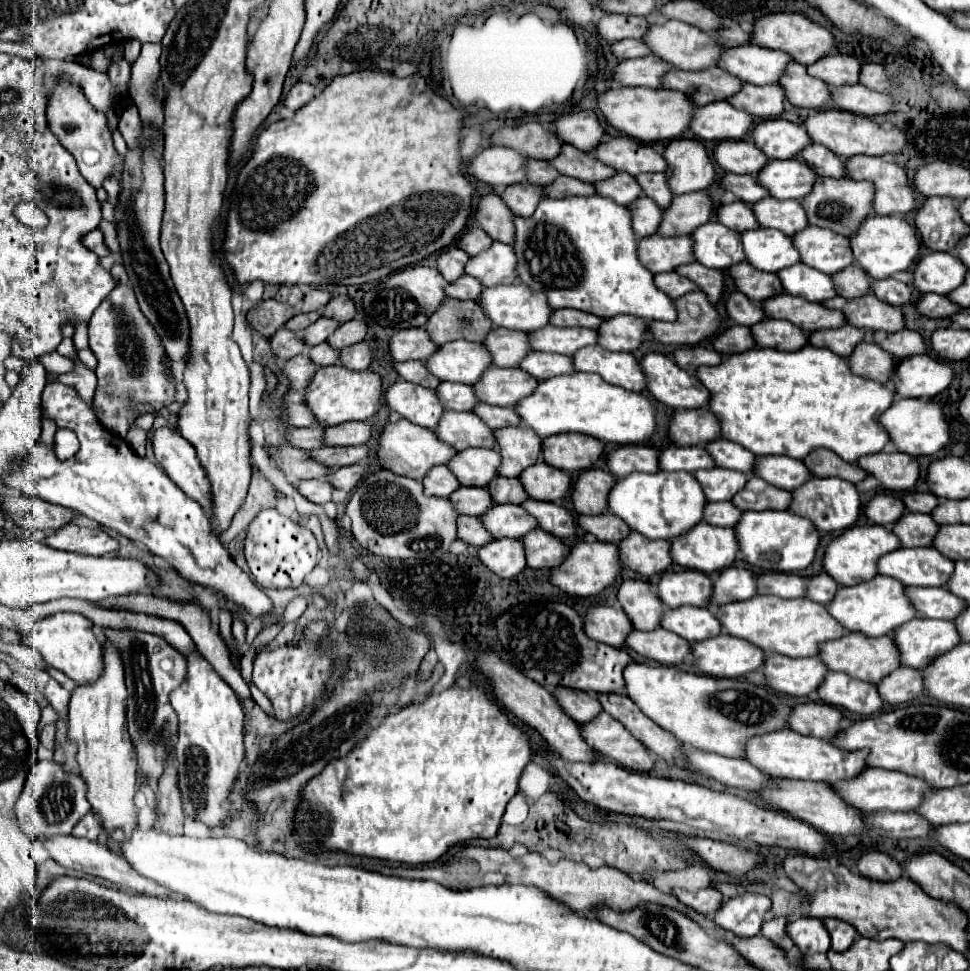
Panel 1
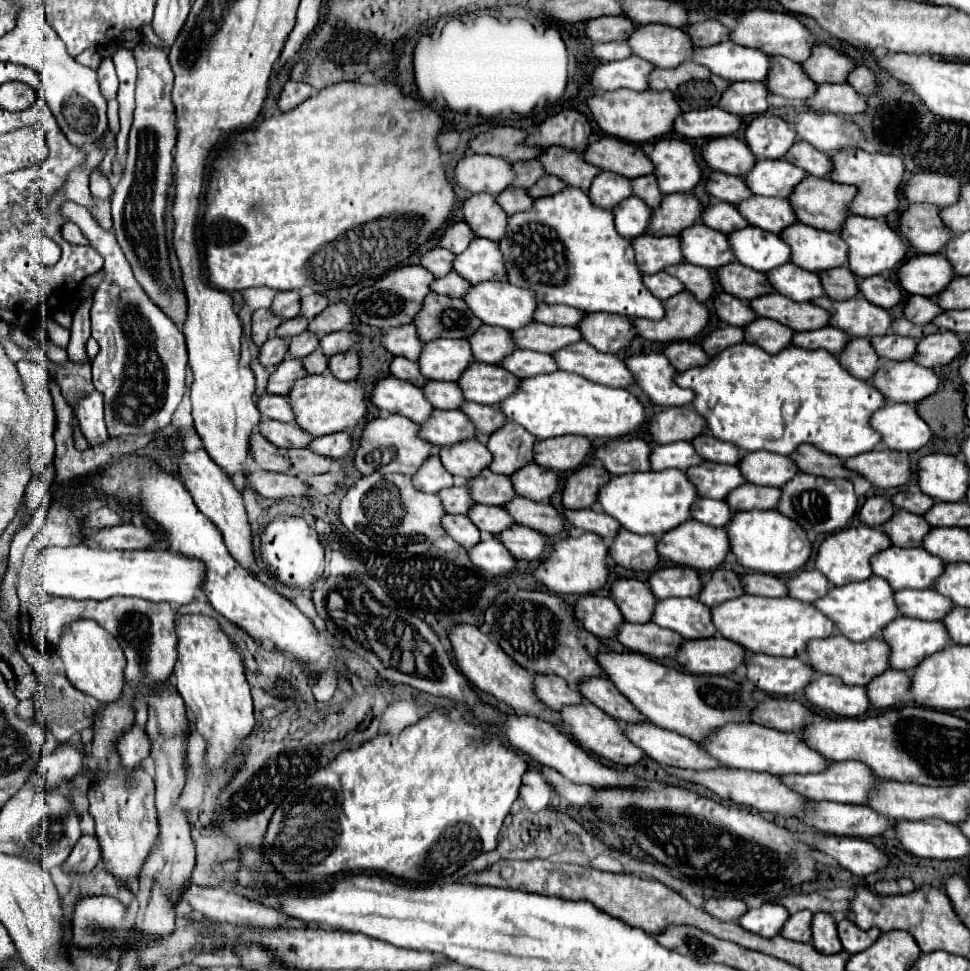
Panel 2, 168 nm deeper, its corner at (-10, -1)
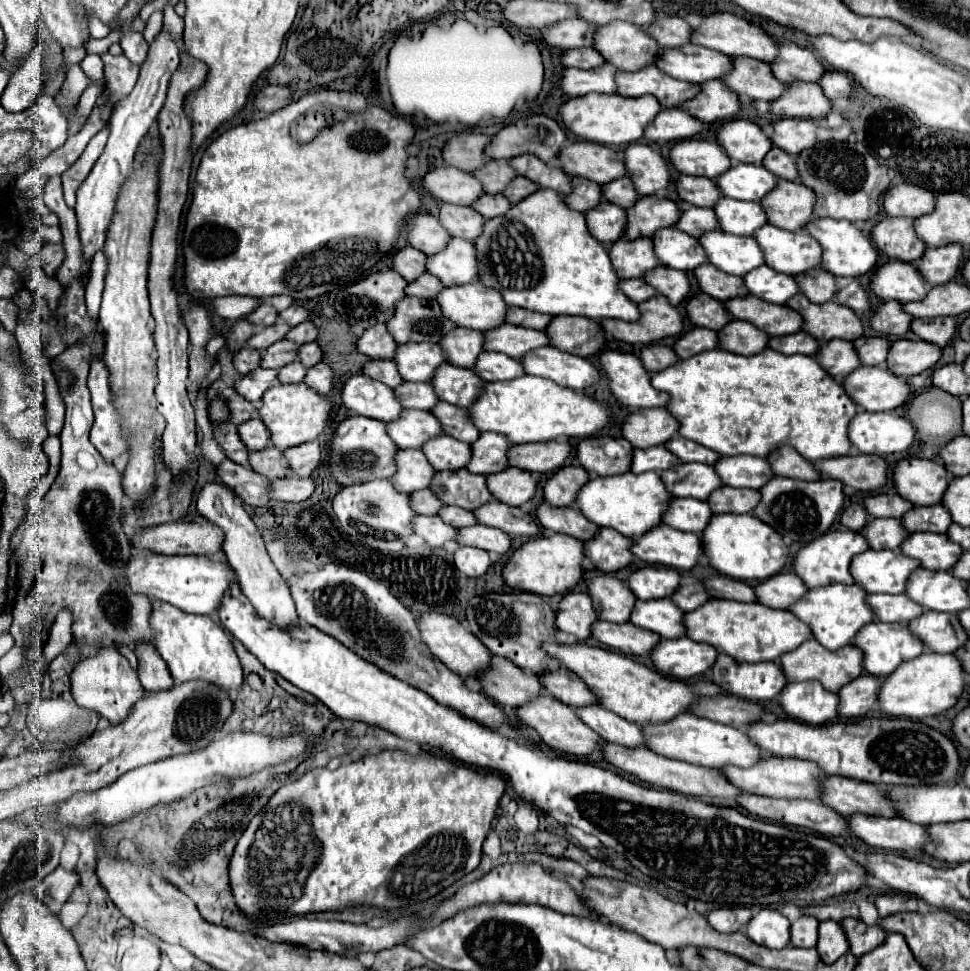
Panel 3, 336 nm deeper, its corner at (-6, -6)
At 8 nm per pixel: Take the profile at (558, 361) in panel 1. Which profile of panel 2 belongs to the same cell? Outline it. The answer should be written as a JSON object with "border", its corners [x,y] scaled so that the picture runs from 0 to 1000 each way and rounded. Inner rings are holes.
{"border":[[[531,360],[516,373],[516,377],[535,389],[547,389],[572,383],[572,371],[568,365],[558,365],[547,360]]]}

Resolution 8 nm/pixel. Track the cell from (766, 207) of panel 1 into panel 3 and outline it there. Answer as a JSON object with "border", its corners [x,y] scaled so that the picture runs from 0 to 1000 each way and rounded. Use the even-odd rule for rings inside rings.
{"border":[[[743,203],[737,209],[737,219],[741,223],[743,238],[754,242],[776,242],[778,236],[791,230],[785,211],[774,207],[754,207]]]}

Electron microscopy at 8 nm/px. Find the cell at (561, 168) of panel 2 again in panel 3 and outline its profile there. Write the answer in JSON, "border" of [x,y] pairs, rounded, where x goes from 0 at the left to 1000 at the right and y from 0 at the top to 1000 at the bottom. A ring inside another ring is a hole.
{"border":[[[535,160],[527,164],[525,170],[531,174],[533,180],[547,184],[552,191],[560,195],[570,195],[576,201],[589,199],[589,182],[576,172],[566,172],[552,160]]]}

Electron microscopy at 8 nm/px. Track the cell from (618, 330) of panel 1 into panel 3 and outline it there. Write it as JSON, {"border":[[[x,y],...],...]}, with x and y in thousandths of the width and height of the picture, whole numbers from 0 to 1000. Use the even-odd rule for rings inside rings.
{"border":[[[574,324],[570,326],[562,343],[564,347],[568,347],[568,357],[597,368],[613,366],[624,353],[622,339],[618,337],[618,333],[605,326]]]}

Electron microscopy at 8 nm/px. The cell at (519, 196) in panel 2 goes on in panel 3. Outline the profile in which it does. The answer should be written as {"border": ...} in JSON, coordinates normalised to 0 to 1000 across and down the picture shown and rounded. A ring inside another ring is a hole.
{"border":[[[498,201],[498,203],[494,203],[494,207],[490,207],[490,211],[486,211],[492,219],[496,219],[500,226],[504,226],[504,223],[514,223],[514,221],[519,221],[525,213],[527,213],[527,209],[519,203],[519,201]]]}

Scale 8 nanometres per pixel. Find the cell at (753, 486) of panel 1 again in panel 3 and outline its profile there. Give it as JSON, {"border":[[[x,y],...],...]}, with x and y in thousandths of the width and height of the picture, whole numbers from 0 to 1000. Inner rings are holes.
{"border":[[[745,499],[745,504],[737,504],[729,514],[735,528],[774,528],[782,518],[785,508],[778,504],[758,504]]]}

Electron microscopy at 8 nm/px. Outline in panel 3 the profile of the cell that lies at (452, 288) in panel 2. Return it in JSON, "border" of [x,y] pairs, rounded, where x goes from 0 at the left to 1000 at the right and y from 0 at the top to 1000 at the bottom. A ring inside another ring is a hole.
{"border":[[[436,281],[436,285],[420,291],[420,298],[418,298],[418,304],[424,306],[436,306],[436,308],[446,308],[453,300],[457,298],[457,294],[446,285],[446,283],[440,283]]]}

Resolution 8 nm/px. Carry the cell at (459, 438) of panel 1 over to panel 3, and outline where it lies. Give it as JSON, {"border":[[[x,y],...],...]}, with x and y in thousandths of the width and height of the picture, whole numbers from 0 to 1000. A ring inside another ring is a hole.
{"border":[[[415,421],[415,429],[411,429],[411,434],[401,434],[397,438],[399,448],[407,454],[411,462],[432,462],[444,450],[457,446],[455,436],[442,423],[428,421]]]}

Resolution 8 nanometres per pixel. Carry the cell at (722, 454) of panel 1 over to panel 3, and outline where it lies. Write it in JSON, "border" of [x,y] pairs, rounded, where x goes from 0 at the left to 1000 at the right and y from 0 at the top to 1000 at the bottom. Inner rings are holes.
{"border":[[[694,450],[692,454],[688,454],[686,458],[688,462],[692,462],[692,467],[696,467],[702,475],[721,475],[721,477],[729,477],[729,479],[737,479],[737,475],[741,473],[741,469],[716,454],[704,452],[704,450]]]}

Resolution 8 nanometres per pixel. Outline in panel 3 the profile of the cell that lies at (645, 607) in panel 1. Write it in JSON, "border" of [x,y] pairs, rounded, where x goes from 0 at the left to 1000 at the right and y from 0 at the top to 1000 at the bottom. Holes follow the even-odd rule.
{"border":[[[618,592],[605,598],[607,615],[618,631],[618,637],[630,642],[646,642],[655,625],[655,613],[651,607],[628,592]]]}

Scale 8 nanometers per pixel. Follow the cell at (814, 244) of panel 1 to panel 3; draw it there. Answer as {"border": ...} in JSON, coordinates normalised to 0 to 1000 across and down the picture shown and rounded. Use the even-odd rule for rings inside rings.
{"border":[[[787,232],[782,240],[776,240],[778,248],[787,256],[789,273],[799,279],[807,279],[813,283],[830,281],[832,277],[844,275],[846,271],[846,254],[838,244],[826,238],[807,238],[797,232]]]}

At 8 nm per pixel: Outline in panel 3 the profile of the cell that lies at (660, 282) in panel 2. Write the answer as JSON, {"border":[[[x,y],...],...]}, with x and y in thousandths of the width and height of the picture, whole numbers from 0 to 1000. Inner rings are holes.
{"border":[[[644,287],[638,291],[638,298],[653,310],[653,312],[661,312],[667,310],[667,306],[675,304],[675,298],[671,294],[667,294],[663,287]]]}

